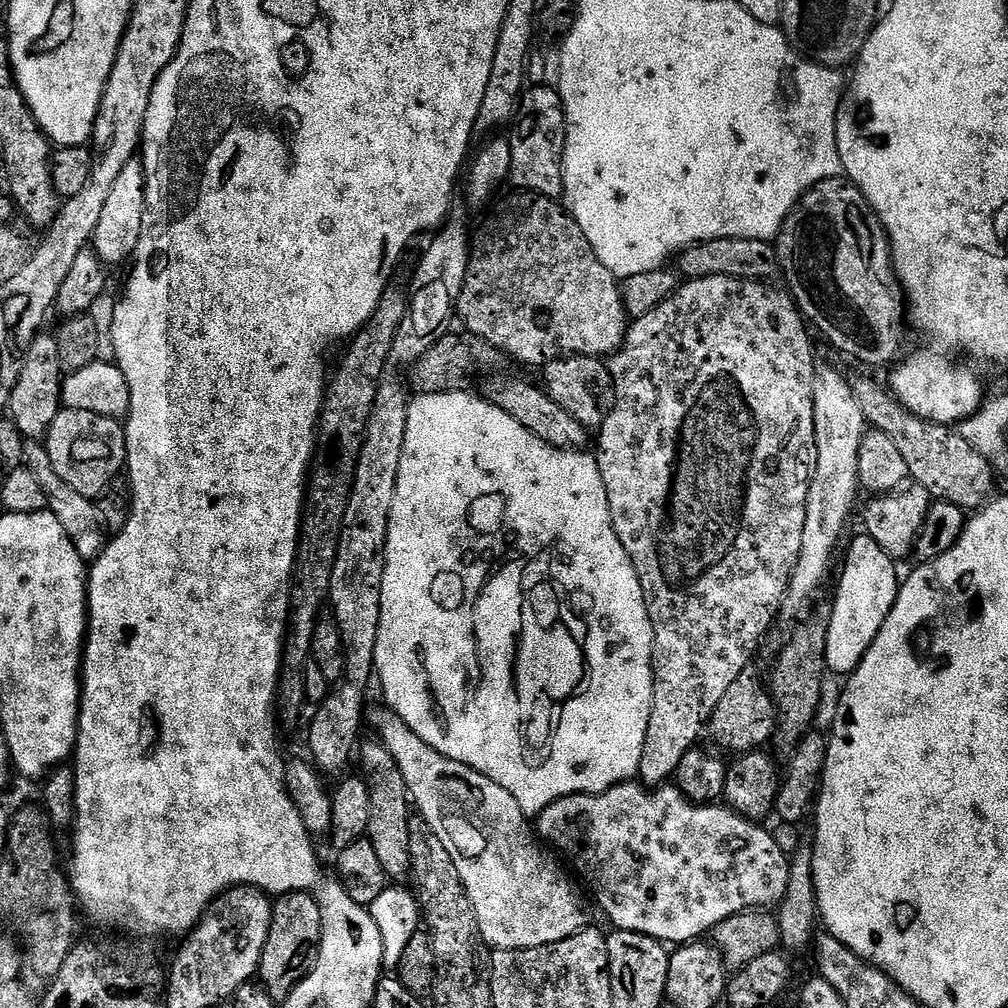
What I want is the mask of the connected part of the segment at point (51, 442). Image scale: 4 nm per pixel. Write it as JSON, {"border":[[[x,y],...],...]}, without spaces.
{"border":[[[69,408],[61,410],[54,418],[52,425],[48,427],[46,447],[58,478],[62,478],[66,486],[74,486],[78,494],[89,498],[101,496],[112,485],[112,481],[125,471],[128,458],[128,441],[124,439],[121,421],[111,420],[109,416],[90,414],[86,410],[70,410]]]}

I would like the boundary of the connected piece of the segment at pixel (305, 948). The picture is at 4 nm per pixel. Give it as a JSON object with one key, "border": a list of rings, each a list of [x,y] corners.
{"border":[[[285,892],[273,903],[270,934],[262,950],[258,973],[259,983],[272,995],[273,1000],[287,1000],[297,984],[311,972],[320,953],[321,938],[322,914],[312,893]]]}

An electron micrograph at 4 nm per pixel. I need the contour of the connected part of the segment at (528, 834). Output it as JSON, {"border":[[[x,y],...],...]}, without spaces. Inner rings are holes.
{"border":[[[391,710],[383,711],[384,712],[380,712],[376,716],[375,735],[386,746],[386,750],[390,750],[390,754],[394,754],[394,762],[398,762],[398,770],[402,770],[402,778],[406,778],[408,794],[415,811],[418,813],[419,819],[421,816],[421,818],[428,823],[425,824],[427,831],[433,832],[438,838],[438,842],[442,842],[442,846],[446,846],[446,854],[450,854],[450,858],[454,858],[454,866],[458,866],[458,874],[462,874],[462,882],[466,886],[466,894],[474,906],[474,914],[478,918],[480,933],[482,934],[482,938],[488,943],[489,948],[493,950],[502,948],[537,948],[543,944],[562,942],[566,938],[570,938],[574,933],[581,932],[581,930],[586,927],[584,908],[580,905],[580,896],[576,893],[575,886],[568,881],[569,873],[567,871],[564,873],[562,869],[556,868],[555,862],[547,856],[549,853],[545,851],[539,843],[536,843],[537,845],[532,844],[532,836],[534,840],[533,825],[530,823],[529,817],[524,815],[522,806],[518,806],[518,802],[514,802],[514,794],[510,794],[510,790],[502,790],[502,786],[498,786],[498,782],[494,782],[490,778],[478,774],[470,766],[446,758],[441,752],[434,750],[426,742],[422,742],[422,738],[418,738],[418,734],[414,734],[414,732],[396,716],[395,712]]]}

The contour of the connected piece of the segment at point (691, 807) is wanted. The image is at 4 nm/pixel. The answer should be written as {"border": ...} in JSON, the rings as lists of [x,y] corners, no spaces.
{"border":[[[625,782],[623,784],[615,784],[610,790],[599,792],[593,796],[577,794],[575,796],[567,796],[561,800],[555,800],[551,806],[540,813],[535,821],[534,828],[538,833],[539,839],[549,849],[557,848],[572,863],[573,869],[571,868],[571,871],[573,873],[576,871],[584,879],[584,884],[592,891],[592,896],[596,899],[597,906],[608,915],[608,920],[613,924],[611,926],[613,929],[622,932],[637,932],[643,936],[659,940],[665,945],[679,946],[699,941],[703,937],[700,936],[703,932],[711,933],[717,924],[722,923],[722,921],[734,914],[745,910],[756,910],[761,906],[779,905],[780,899],[786,894],[789,857],[786,855],[786,852],[784,856],[779,842],[766,829],[760,828],[764,826],[761,826],[757,821],[749,820],[748,817],[732,811],[727,806],[719,808],[720,806],[716,802],[694,804],[692,801],[687,800],[680,793],[679,788],[675,786],[656,786],[651,788],[640,782]]]}

